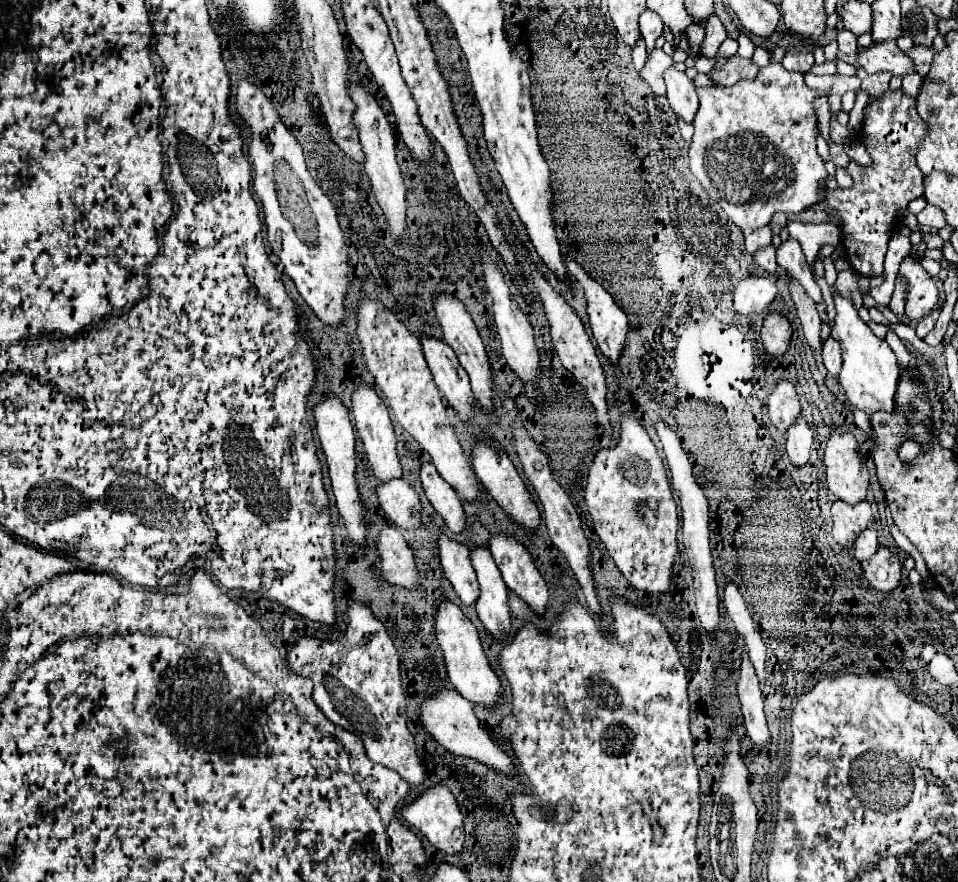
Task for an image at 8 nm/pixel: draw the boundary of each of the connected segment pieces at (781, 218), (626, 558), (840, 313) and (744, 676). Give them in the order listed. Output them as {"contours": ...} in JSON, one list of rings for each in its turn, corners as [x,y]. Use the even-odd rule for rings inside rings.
{"contours":[[[[889,90],[883,98],[873,100],[865,108],[865,122],[863,122],[863,144],[873,158],[871,168],[861,168],[855,162],[849,162],[847,172],[855,180],[853,188],[847,190],[827,190],[827,198],[821,200],[817,206],[811,206],[799,214],[785,214],[779,212],[771,220],[773,234],[779,234],[781,226],[789,220],[803,220],[803,222],[833,222],[841,228],[843,244],[849,256],[851,266],[859,274],[875,277],[884,270],[887,242],[895,230],[895,220],[899,210],[907,208],[913,198],[923,196],[923,174],[917,168],[915,154],[917,142],[927,132],[927,124],[919,118],[915,110],[915,98],[907,96],[903,90]],[[825,206],[837,210],[835,216],[825,214]]],[[[635,414],[623,416],[619,444],[595,456],[585,502],[601,542],[629,584],[647,594],[669,592],[677,556],[677,506],[657,448]]],[[[833,290],[833,304],[837,310],[837,316],[831,326],[831,338],[835,338],[843,350],[843,368],[839,374],[839,382],[845,388],[845,394],[851,406],[863,410],[865,414],[879,412],[879,410],[891,412],[895,408],[893,394],[897,390],[897,382],[901,374],[901,368],[897,364],[893,350],[883,338],[877,338],[871,332],[871,328],[859,318],[851,298],[845,298],[837,294],[837,290]]],[[[743,650],[741,654],[737,698],[741,702],[741,714],[743,714],[747,734],[755,744],[765,746],[771,740],[771,736],[767,730],[765,714],[763,714],[763,696],[761,696],[759,680],[757,680],[755,668],[751,666],[751,660],[747,658],[747,650]]]]}

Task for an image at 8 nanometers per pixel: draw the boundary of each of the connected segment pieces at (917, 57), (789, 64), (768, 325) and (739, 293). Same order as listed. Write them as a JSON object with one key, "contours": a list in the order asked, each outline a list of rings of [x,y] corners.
{"contours":[[[[913,46],[913,48],[907,50],[905,54],[911,56],[911,60],[915,62],[915,72],[921,74],[921,76],[927,76],[935,52],[933,52],[931,48],[927,48],[927,46]]],[[[787,53],[781,64],[788,71],[805,74],[810,71],[815,60],[812,53]]],[[[769,312],[763,320],[763,330],[761,330],[761,340],[763,340],[765,350],[771,356],[781,356],[789,348],[791,332],[793,328],[783,314]]],[[[747,276],[735,290],[735,310],[739,314],[761,314],[777,296],[777,286],[769,278]]]]}

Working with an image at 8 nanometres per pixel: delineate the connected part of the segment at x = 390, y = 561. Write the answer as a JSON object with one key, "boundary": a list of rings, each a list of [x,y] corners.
{"boundary":[[[389,524],[383,526],[379,542],[377,542],[383,576],[389,584],[397,584],[403,588],[417,588],[419,584],[419,570],[413,560],[413,550],[407,546],[401,532]]]}

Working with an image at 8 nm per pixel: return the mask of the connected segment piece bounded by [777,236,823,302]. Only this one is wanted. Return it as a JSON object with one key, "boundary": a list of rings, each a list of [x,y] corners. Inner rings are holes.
{"boundary":[[[789,236],[785,242],[781,242],[781,246],[777,248],[777,264],[783,266],[787,270],[787,276],[797,280],[815,302],[821,302],[821,298],[823,298],[821,290],[815,284],[815,280],[811,276],[811,270],[805,262],[803,250],[801,250],[801,246],[795,238]]]}

